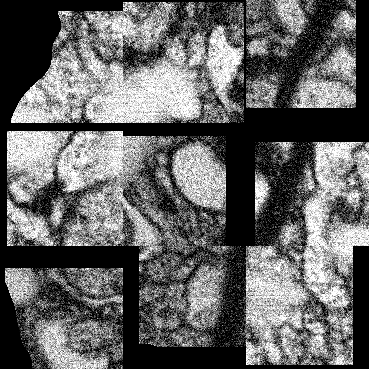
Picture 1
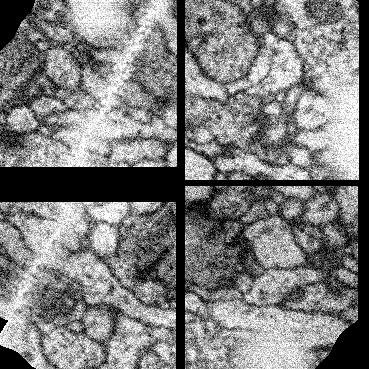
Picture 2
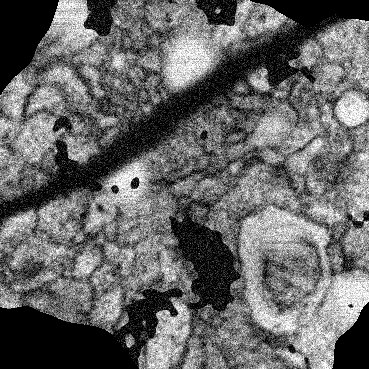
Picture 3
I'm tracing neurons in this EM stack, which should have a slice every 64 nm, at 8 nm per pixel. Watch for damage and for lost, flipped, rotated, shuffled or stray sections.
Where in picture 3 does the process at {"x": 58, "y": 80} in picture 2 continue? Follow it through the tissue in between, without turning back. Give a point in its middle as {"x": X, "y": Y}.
{"x": 107, "y": 308}

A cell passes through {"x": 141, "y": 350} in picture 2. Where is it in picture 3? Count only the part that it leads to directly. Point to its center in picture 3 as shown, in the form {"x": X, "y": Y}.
{"x": 50, "y": 100}

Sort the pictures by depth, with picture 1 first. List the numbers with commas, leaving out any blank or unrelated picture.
1, 2, 3

